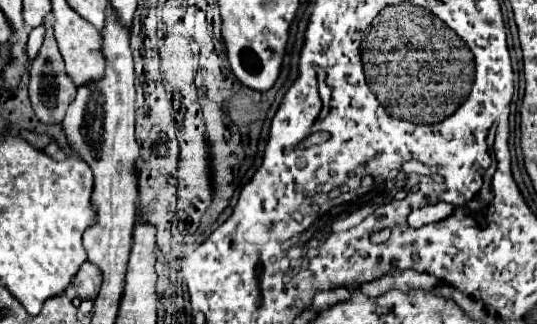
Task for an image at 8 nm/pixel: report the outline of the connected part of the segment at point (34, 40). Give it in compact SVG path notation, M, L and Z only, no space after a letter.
M43 25L33 29L30 32L26 50L29 59L34 59L38 55L38 50L40 49L40 46L44 40L44 34L45 28Z

